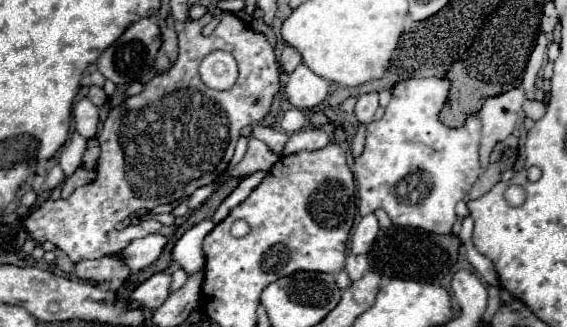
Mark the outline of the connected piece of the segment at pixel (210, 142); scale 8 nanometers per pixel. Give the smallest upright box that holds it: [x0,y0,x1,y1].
[25,16,279,262]

